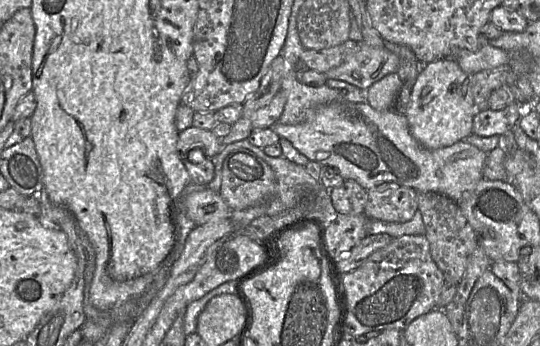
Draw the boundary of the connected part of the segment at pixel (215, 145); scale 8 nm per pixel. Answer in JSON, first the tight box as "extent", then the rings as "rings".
{"extent":[176,125,223,161],"rings":[[[192,125],[178,133],[176,148],[183,161],[184,158],[191,159],[195,154],[211,158],[222,150],[223,142],[213,131]]]}

